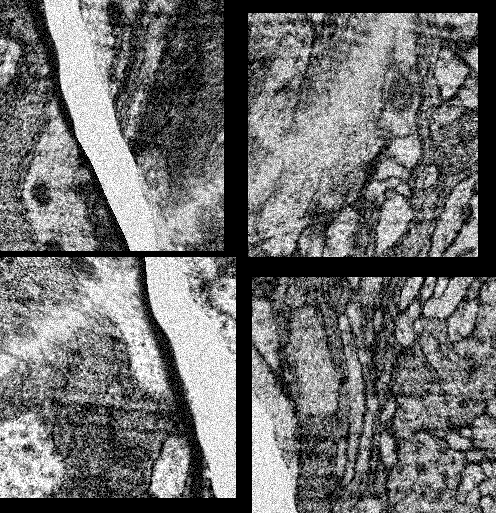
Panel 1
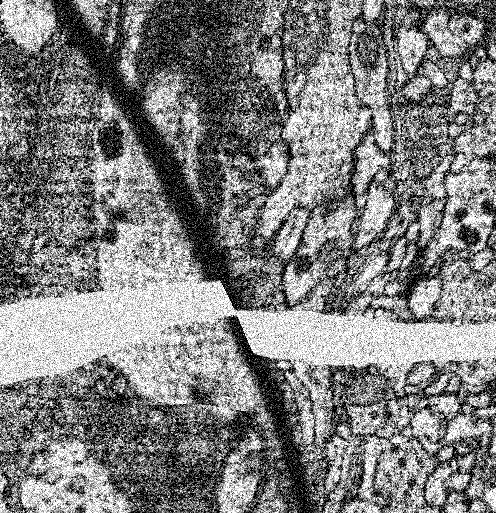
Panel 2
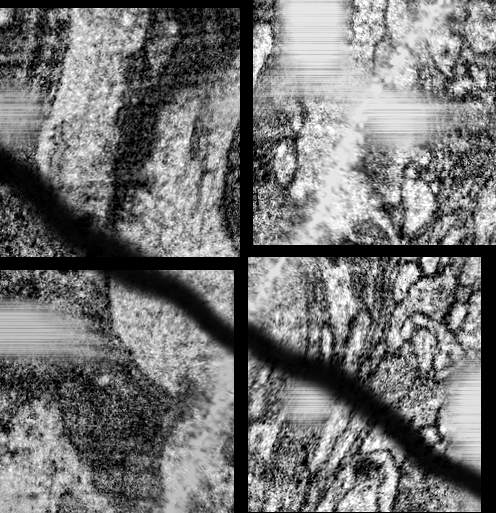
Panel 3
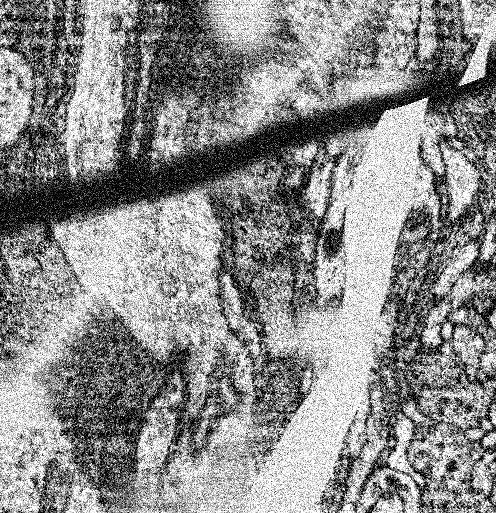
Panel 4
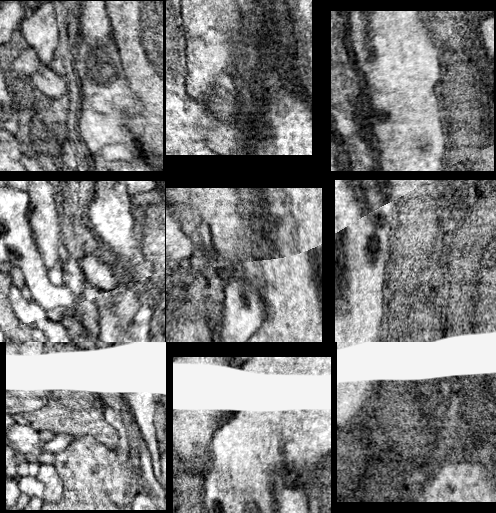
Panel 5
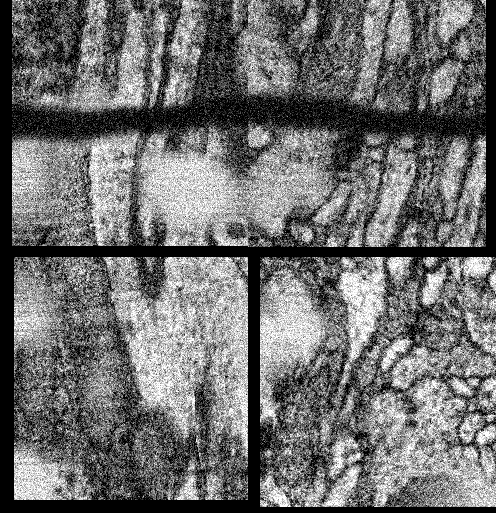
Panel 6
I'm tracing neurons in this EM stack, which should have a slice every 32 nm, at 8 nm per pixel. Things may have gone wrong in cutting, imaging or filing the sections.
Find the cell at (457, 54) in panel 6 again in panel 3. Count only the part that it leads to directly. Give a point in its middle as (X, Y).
(481, 79)

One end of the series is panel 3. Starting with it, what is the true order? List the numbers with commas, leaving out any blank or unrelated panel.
3, 4, 2, 1, 5, 6

